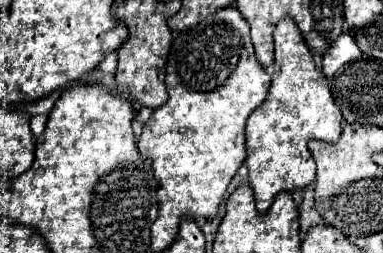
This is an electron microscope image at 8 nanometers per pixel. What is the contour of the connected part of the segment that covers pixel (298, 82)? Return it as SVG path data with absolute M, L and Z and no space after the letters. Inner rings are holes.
M291 19L279 21L273 37L275 37L275 63L273 63L273 79L271 79L269 95L263 101L263 105L251 113L251 117L247 119L247 129L245 129L245 145L247 145L245 165L249 169L249 183L255 193L257 211L261 215L273 203L275 195L279 195L283 191L303 193L307 187L311 187L315 183L315 161L313 161L307 145L313 139L335 143L341 135L341 123L343 123L341 111L333 103L331 91L327 87L327 79L323 73L317 71L313 55L307 49L295 21L291 21Z

